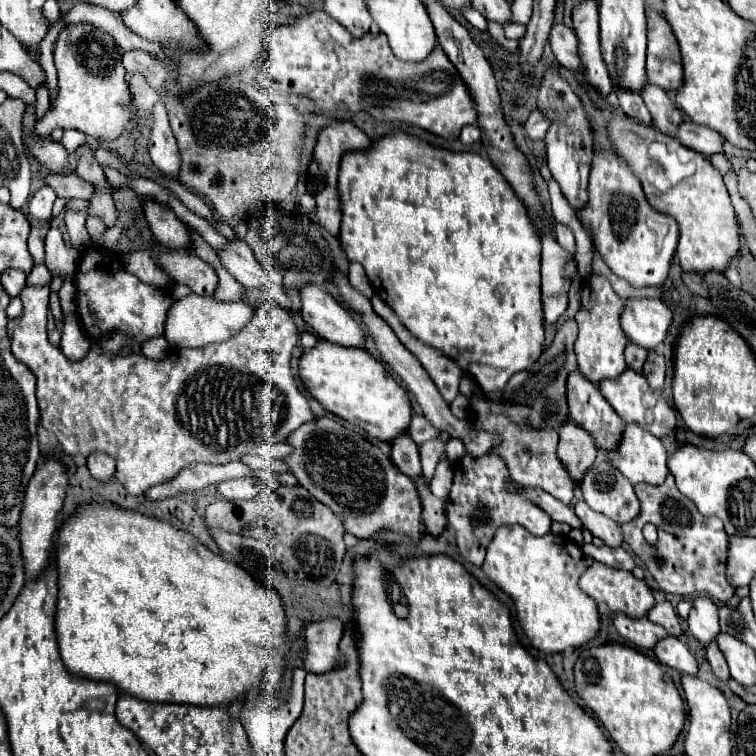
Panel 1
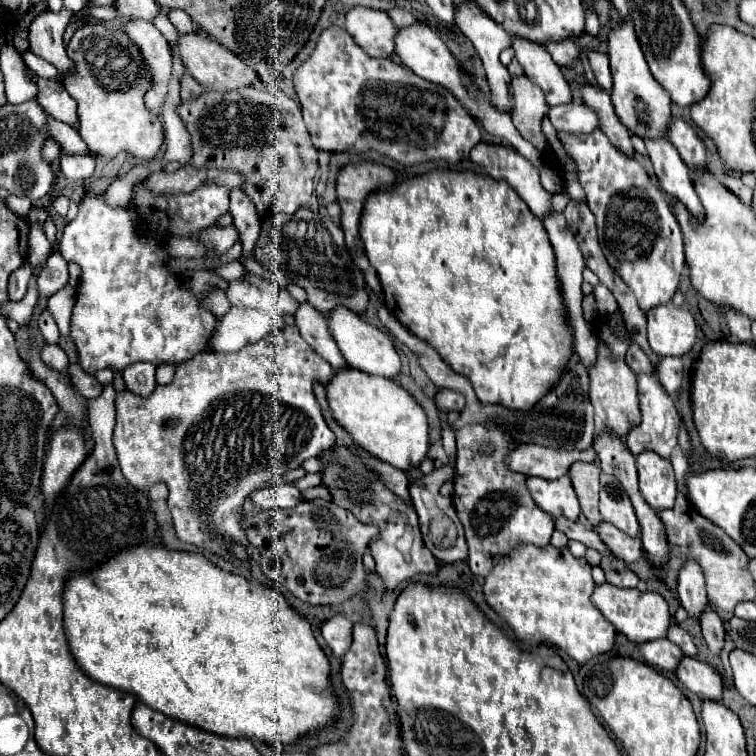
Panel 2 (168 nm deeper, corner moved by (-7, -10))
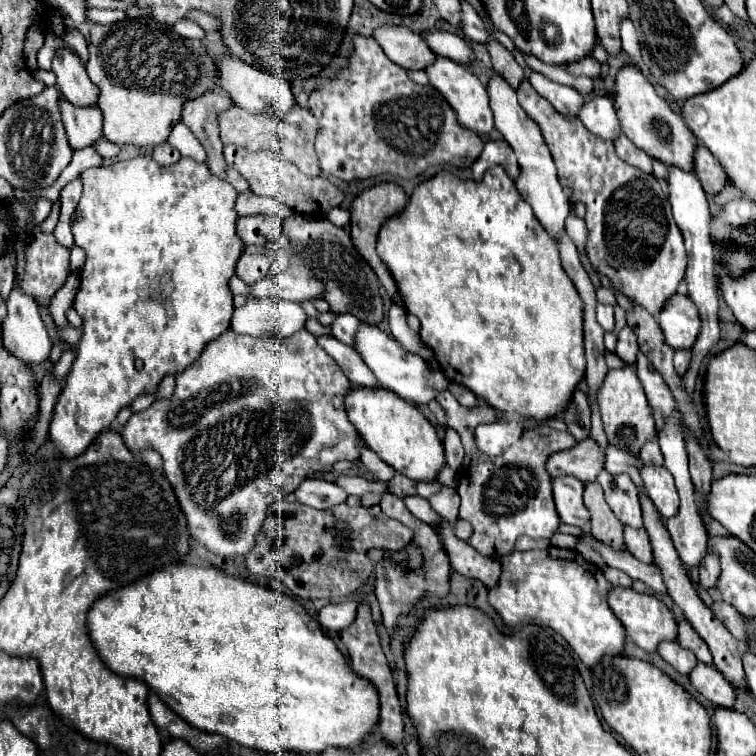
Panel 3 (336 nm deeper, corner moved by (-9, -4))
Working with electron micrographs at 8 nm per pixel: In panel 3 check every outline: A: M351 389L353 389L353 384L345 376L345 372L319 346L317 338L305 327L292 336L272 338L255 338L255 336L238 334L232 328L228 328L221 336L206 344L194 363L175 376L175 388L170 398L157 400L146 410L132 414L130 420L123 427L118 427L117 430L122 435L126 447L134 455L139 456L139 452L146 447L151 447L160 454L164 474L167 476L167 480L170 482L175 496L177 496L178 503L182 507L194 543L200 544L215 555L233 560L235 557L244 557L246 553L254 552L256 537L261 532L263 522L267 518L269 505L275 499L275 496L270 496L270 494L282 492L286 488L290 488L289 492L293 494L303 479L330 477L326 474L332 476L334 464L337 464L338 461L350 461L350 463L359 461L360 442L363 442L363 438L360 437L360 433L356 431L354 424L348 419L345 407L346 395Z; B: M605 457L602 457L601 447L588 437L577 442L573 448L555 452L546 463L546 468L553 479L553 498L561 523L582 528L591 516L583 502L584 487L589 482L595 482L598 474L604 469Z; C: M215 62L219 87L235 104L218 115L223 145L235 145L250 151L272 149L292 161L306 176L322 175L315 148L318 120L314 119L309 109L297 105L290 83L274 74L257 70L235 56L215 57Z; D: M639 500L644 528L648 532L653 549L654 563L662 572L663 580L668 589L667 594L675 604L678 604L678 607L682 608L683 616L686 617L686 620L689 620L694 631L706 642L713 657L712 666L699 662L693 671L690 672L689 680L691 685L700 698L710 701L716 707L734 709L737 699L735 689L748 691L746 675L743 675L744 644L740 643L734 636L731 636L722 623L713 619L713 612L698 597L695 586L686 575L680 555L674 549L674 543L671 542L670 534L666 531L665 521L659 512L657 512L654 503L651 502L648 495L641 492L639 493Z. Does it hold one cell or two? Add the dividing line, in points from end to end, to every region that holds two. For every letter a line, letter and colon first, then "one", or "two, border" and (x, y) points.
A: one
B: two, border (553, 479), (560, 475), (569, 475), (578, 479), (584, 485)
C: two, border (234, 105), (239, 105), (248, 112), (260, 112), (279, 117), (296, 105)
D: two, border (712, 665), (723, 676), (735, 688)

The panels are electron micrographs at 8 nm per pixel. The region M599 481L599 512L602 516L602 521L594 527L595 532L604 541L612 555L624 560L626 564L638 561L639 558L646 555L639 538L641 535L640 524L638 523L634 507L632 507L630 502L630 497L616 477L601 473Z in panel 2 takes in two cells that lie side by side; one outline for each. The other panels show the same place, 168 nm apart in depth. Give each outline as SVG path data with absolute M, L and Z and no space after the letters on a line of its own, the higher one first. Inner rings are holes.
M601 473L599 481L599 512L602 521L613 524L632 538L639 537L640 524L626 490L612 475Z
M605 521L599 522L594 528L612 555L624 560L626 564L638 561L639 558L646 556L639 537L632 538L613 524Z

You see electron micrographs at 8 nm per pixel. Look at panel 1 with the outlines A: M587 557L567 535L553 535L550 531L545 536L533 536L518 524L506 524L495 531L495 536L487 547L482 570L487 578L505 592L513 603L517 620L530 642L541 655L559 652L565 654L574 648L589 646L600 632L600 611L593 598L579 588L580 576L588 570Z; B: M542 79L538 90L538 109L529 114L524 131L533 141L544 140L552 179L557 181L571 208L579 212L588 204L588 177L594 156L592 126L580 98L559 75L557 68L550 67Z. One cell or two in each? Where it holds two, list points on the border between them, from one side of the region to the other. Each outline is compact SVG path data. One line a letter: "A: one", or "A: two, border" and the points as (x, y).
A: one
B: two, border (538, 109), (541, 109), (551, 120), (544, 139)

